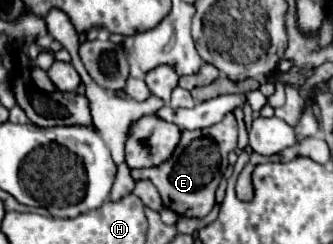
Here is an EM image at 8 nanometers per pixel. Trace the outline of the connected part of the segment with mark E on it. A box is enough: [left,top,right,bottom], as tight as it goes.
[110,114,238,218]

